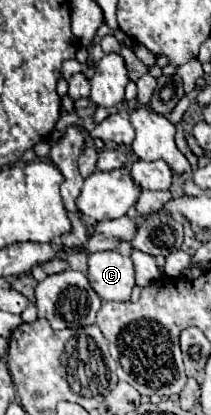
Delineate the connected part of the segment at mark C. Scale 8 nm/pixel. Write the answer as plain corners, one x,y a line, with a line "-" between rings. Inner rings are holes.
118,252
88,254
88,280
102,300
130,300
134,286
132,260

